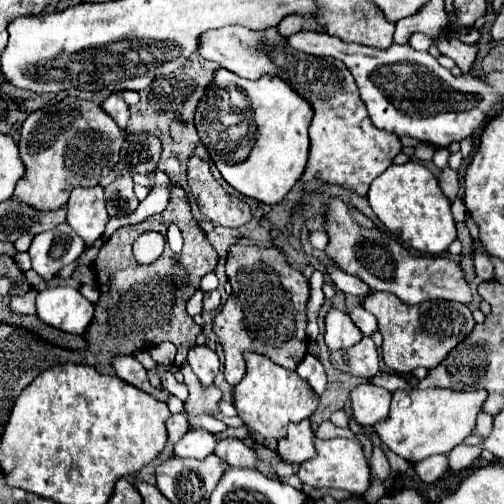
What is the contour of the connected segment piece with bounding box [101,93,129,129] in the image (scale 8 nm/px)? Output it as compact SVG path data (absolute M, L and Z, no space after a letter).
M119 93L109 95L101 107L103 107L103 111L105 111L107 115L111 115L111 117L115 119L115 123L117 123L121 129L125 129L127 119L129 119L129 105L121 99Z

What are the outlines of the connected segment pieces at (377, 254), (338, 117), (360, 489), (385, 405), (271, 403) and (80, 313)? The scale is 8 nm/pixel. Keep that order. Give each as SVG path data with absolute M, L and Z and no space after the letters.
M329 197L325 209L323 231L329 237L325 253L337 263L337 267L349 275L365 281L373 291L385 291L397 295L407 305L423 301L457 301L469 303L471 291L463 277L461 267L451 257L413 257L403 245L387 237L369 217L359 213L353 205L341 201L341 197Z
M235 25L205 31L199 37L197 51L201 57L215 61L245 79L259 79L265 73L277 75L311 103L314 116L309 127L309 161L303 173L307 191L321 187L321 183L339 183L355 189L359 195L367 195L371 181L379 177L401 151L401 143L395 135L373 127L365 103L361 103L361 97L357 95L355 79L351 73L347 75L347 67L337 63L337 59L321 59L295 51L285 37L279 35L277 27L253 31Z
M335 437L329 441L315 439L315 449L317 449L317 455L313 459L301 463L301 467L297 471L297 477L301 479L301 483L307 483L311 487L343 489L355 497L361 497L369 489L371 471L369 471L369 465L365 463L365 455L363 455L361 445L357 445L349 439L343 439L343 437Z
M361 383L351 391L351 411L353 419L361 425L375 425L387 417L391 403L391 391Z
M245 353L247 373L241 383L235 385L235 409L245 421L251 433L257 433L265 441L281 439L287 435L287 425L311 417L319 405L319 397L295 371L289 371L269 357L257 353Z
M47 287L39 291L37 295L37 315L43 319L43 323L57 327L67 333L83 335L87 323L93 319L93 303L89 303L77 289L73 287Z

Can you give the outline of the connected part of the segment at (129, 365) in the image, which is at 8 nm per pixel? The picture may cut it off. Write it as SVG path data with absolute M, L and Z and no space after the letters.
M115 355L111 359L111 365L113 365L117 377L121 377L123 381L127 381L127 383L131 383L131 385L135 385L135 387L159 397L159 399L163 399L163 402L167 402L171 394L167 390L161 391L151 387L145 367L135 357L131 357L131 355Z

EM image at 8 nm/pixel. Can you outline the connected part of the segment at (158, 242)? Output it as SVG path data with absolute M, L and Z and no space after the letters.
M145 233L133 243L133 257L141 265L147 265L161 255L163 245L165 245L165 237L161 233Z

